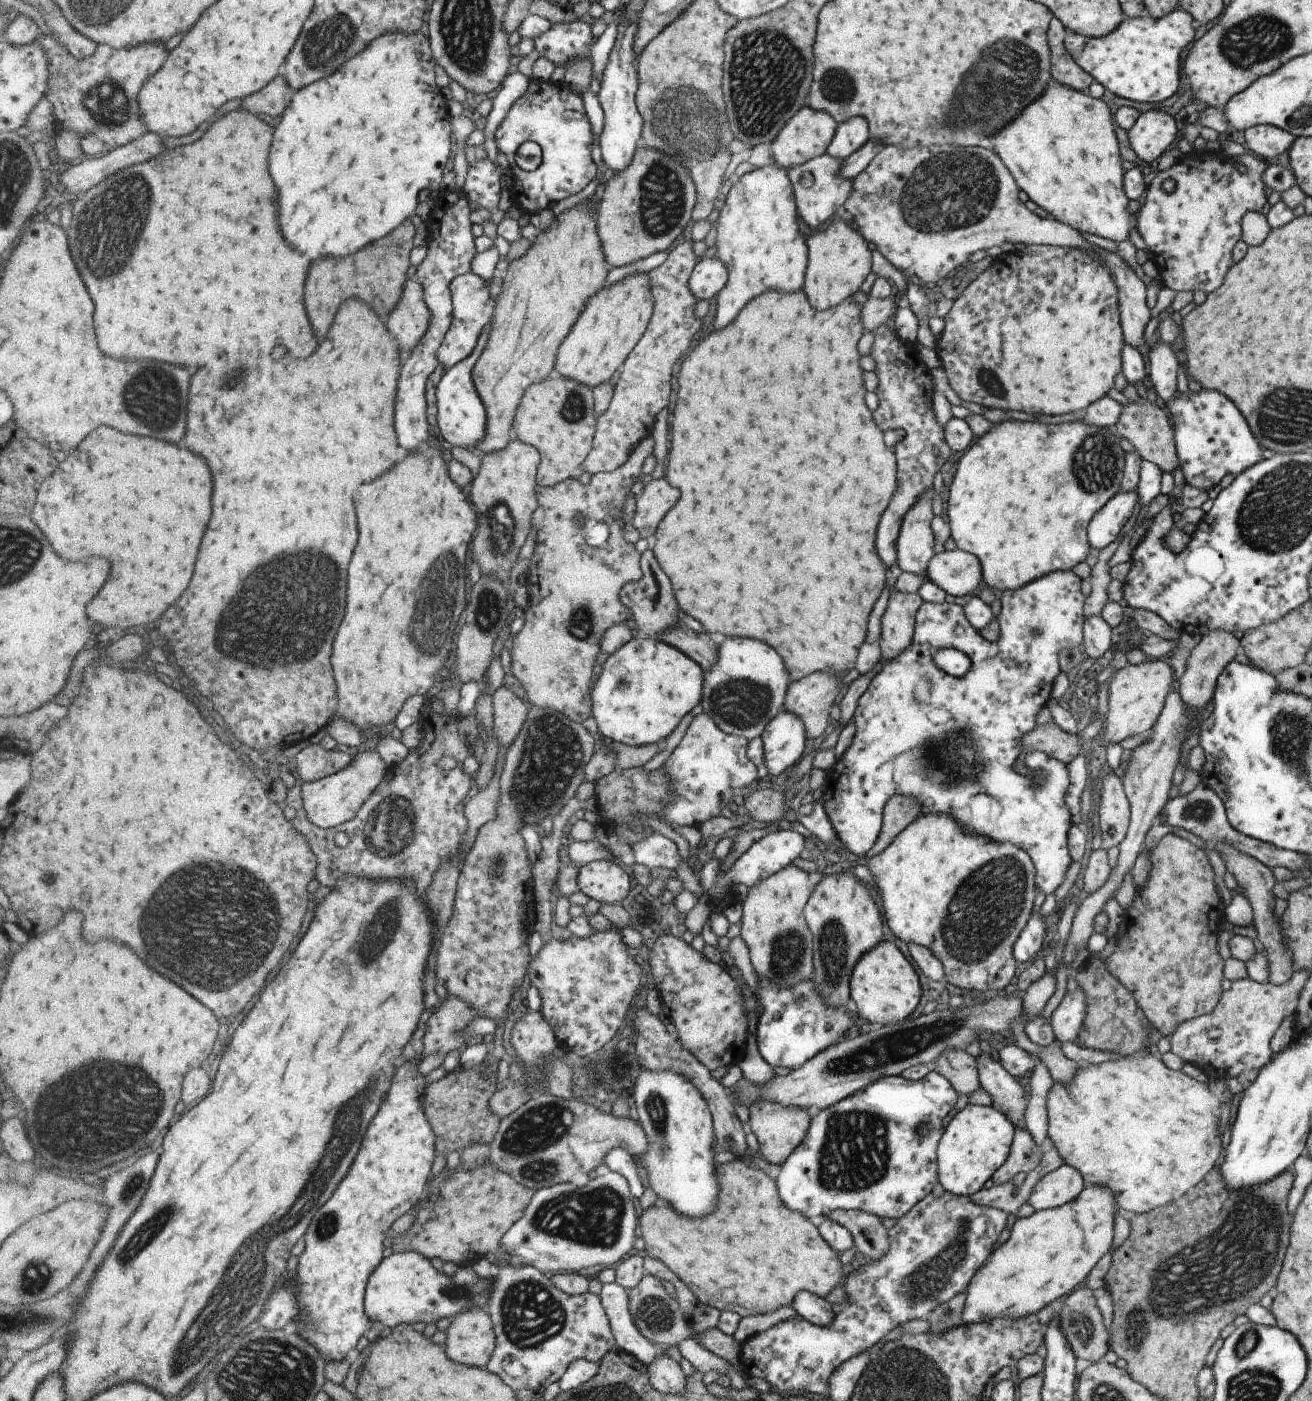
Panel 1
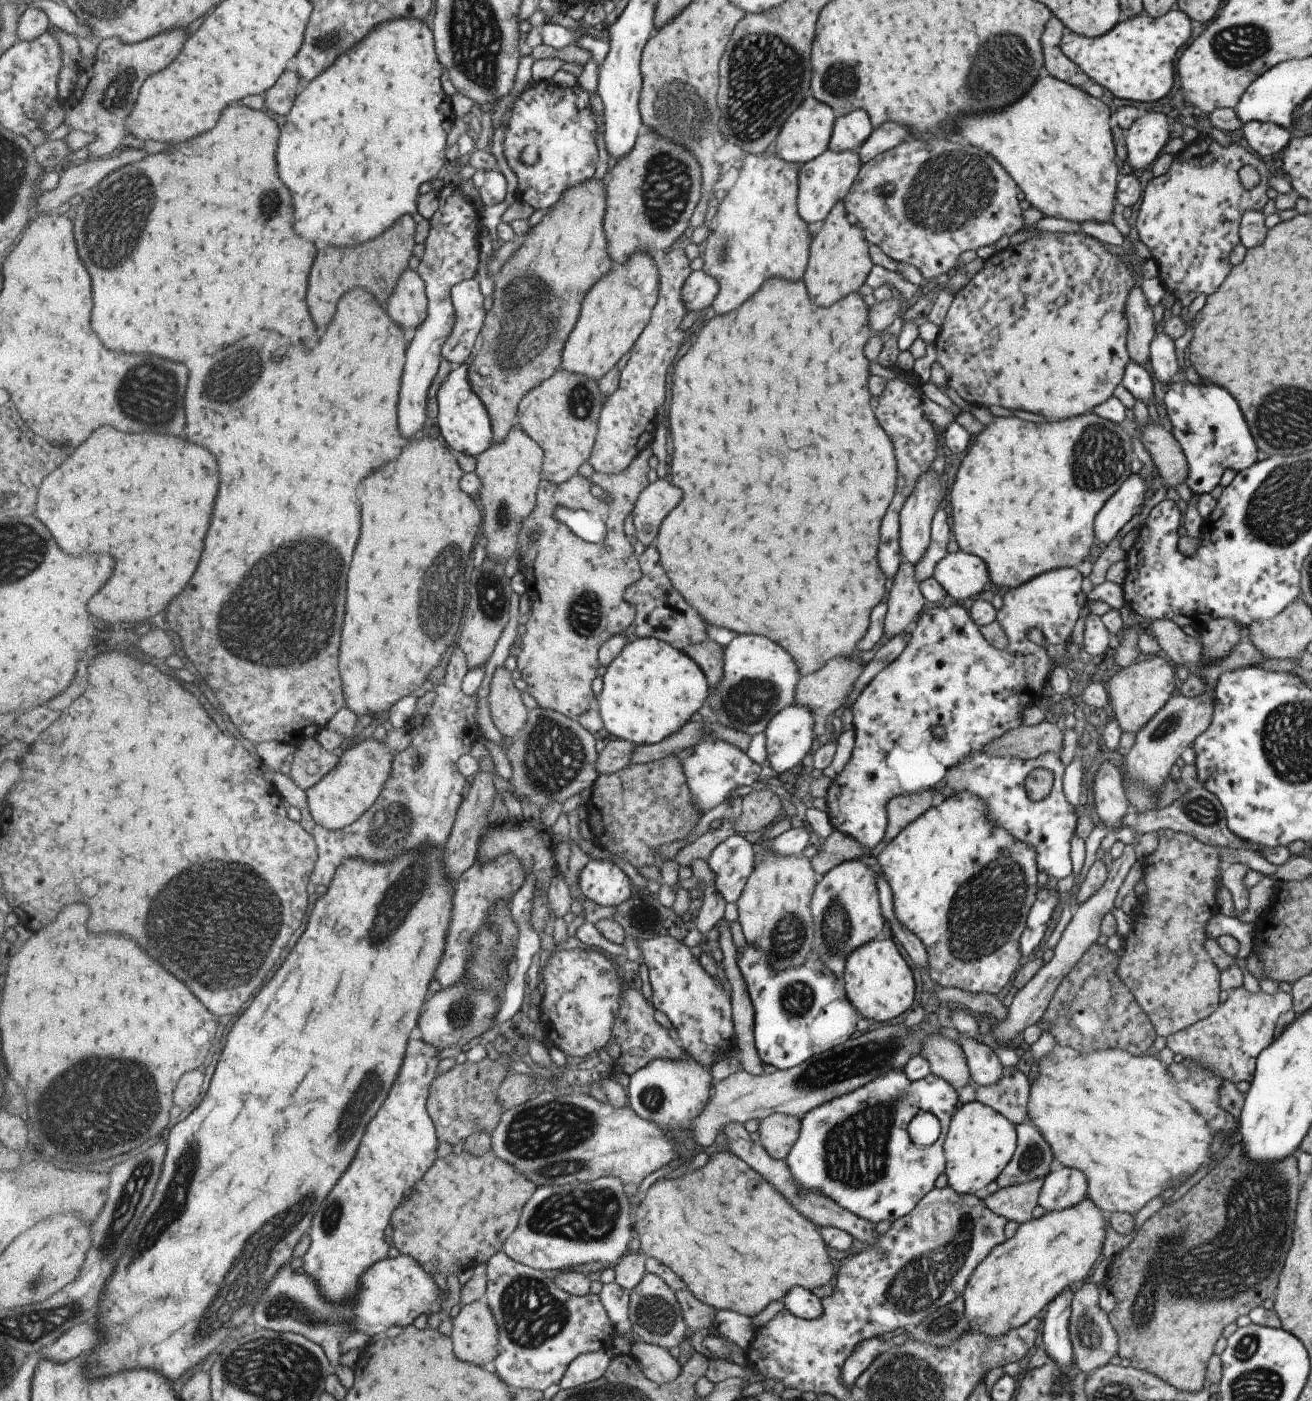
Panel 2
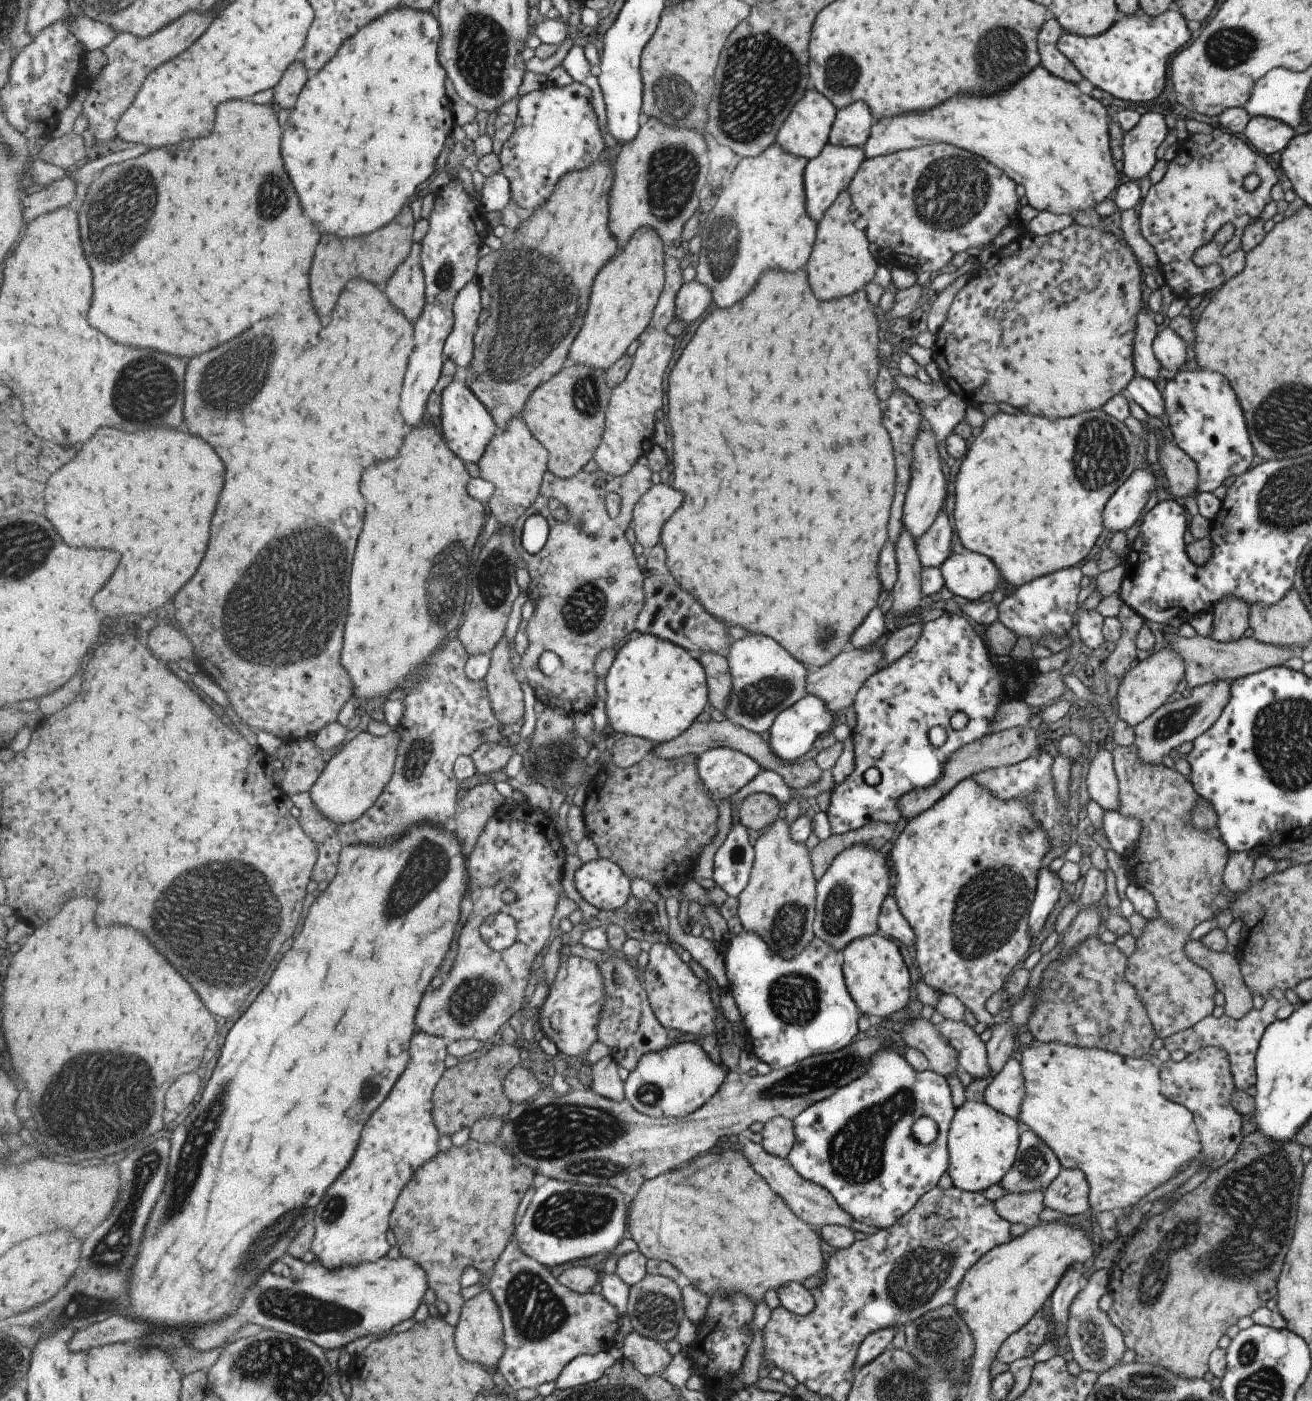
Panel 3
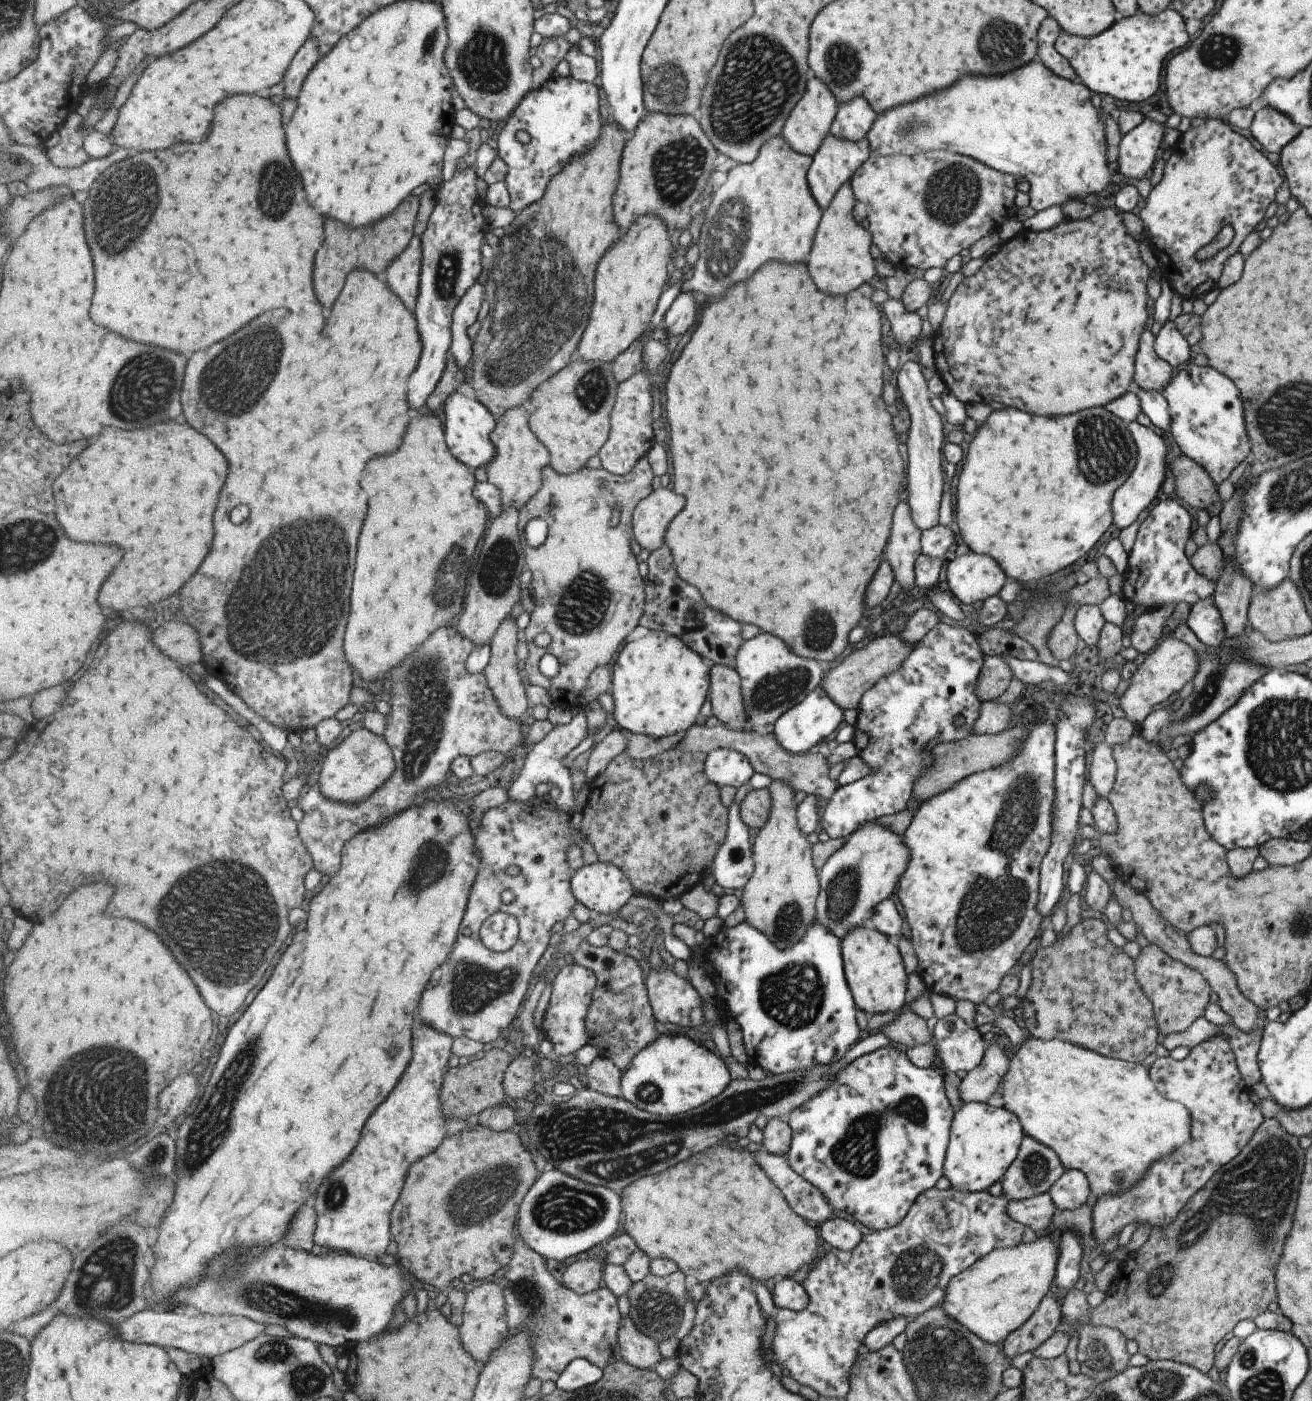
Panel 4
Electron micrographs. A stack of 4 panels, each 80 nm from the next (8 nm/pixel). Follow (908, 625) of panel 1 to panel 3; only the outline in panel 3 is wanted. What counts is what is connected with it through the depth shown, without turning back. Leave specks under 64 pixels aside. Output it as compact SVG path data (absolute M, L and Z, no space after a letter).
M901 527L893 546L896 562L896 579L892 586L893 602L889 611L895 614L918 609L920 592L920 560L914 538Z

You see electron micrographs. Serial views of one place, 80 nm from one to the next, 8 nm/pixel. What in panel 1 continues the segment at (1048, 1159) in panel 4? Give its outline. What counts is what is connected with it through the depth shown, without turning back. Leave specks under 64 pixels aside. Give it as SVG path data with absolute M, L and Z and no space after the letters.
M1017 1128L1014 1130L1009 1155L1005 1158L1005 1162L993 1172L990 1180L994 1185L999 1185L1010 1182L1017 1172L1029 1174L1039 1164L1044 1151L1045 1149L1037 1148L1037 1144L1033 1144L1026 1129Z

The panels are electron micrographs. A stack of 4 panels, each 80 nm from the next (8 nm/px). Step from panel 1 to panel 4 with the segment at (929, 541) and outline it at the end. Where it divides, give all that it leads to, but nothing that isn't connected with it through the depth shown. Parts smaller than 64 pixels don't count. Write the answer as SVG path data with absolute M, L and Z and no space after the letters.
M905 361L899 368L897 376L895 378L896 389L899 390L900 398L899 404L903 404L904 408L907 409L909 415L909 426L905 436L903 438L903 448L905 448L905 464L907 464L907 484L905 484L905 500L910 510L910 517L912 518L913 524L920 528L922 531L925 528L937 525L937 510L940 507L941 500L941 486L943 486L943 472L942 468L945 467L942 458L942 444L945 441L946 428L943 425L942 418L940 415L931 407L929 400L931 395L927 390L926 380L921 375L921 369L918 362Z

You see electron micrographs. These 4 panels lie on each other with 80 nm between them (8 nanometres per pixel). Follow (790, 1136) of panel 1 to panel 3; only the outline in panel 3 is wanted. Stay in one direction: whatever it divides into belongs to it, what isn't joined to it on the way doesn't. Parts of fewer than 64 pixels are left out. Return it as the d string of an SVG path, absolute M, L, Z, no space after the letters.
M775 1117L764 1122L760 1135L760 1145L765 1152L774 1157L786 1158L795 1142L794 1124L785 1117Z

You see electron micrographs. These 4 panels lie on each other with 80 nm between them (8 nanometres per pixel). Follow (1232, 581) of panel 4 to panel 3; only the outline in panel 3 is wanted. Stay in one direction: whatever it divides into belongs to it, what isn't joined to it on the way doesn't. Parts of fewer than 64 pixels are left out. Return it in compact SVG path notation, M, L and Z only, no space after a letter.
M1221 599L1212 608L1212 628L1203 634L1214 641L1237 640L1248 627L1248 606L1241 599Z

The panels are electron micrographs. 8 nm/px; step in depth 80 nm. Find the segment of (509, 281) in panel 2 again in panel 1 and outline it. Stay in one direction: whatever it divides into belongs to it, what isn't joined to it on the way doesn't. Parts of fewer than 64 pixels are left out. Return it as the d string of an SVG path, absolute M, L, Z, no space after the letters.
M580 202L554 217L550 227L537 234L530 249L517 260L509 262L500 295L495 300L489 338L473 371L476 389L488 412L485 440L475 448L479 457L481 454L503 450L513 440L514 420L525 393L532 384L543 382L556 372L560 346L576 326L589 300L607 282L612 266L605 256L604 244L598 231L598 210L592 208L590 202Z

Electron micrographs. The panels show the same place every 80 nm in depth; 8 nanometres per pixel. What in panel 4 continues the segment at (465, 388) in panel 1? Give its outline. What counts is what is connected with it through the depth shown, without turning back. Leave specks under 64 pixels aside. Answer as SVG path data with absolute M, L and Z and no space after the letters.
M455 393L448 398L442 412L445 422L447 444L452 449L453 456L464 462L471 469L487 468L496 458L498 448L492 439L492 432L496 427L497 416L479 400L472 400L469 396Z

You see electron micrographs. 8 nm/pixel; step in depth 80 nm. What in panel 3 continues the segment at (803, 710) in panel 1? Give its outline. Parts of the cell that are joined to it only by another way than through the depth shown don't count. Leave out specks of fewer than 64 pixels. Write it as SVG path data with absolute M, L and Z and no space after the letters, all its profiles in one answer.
M879 642L866 649L845 648L826 665L809 671L805 679L806 694L817 696L832 713L840 715L845 708L853 704L856 692L865 680L882 668L884 654L881 646L882 643Z

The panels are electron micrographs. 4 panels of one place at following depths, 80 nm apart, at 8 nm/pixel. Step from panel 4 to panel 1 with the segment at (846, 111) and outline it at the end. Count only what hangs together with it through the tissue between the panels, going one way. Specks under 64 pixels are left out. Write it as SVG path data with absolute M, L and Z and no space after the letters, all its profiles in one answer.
M848 118L836 123L831 142L826 152L832 157L843 160L869 139L868 124L864 118Z

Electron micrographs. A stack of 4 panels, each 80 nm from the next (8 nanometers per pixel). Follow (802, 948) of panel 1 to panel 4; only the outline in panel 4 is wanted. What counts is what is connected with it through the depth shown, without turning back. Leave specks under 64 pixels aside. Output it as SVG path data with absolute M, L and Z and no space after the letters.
M771 779L767 790L770 809L765 824L753 838L753 872L744 884L739 905L743 907L744 919L749 924L783 947L796 943L814 920L819 885L817 870L812 863L812 846L798 827L793 797L799 790L783 779Z

